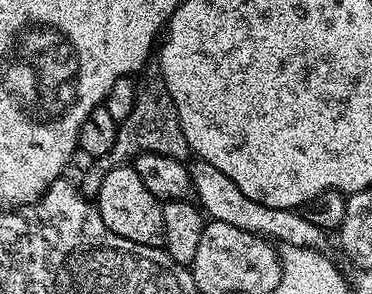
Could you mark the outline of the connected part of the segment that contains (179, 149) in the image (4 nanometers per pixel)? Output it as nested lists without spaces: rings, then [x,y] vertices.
[[[148,67],[135,80],[133,110],[129,118],[118,121],[118,125],[113,150],[109,150],[109,154],[98,157],[91,167],[82,173],[81,191],[88,198],[98,197],[101,182],[105,174],[109,174],[109,170],[130,165],[143,152],[156,152],[165,158],[181,161],[186,161],[192,155],[189,142],[185,138],[185,130],[181,130],[181,118],[177,114],[177,106],[173,106],[169,86],[165,86],[165,78],[159,73],[158,67]]]

